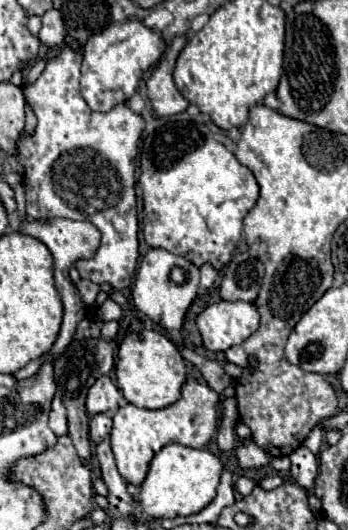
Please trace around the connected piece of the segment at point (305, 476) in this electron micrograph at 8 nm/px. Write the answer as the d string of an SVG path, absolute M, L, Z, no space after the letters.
M299 446L297 450L293 450L289 454L291 458L291 476L293 480L303 486L305 490L311 490L315 486L315 478L317 478L317 456L307 448L307 446Z

